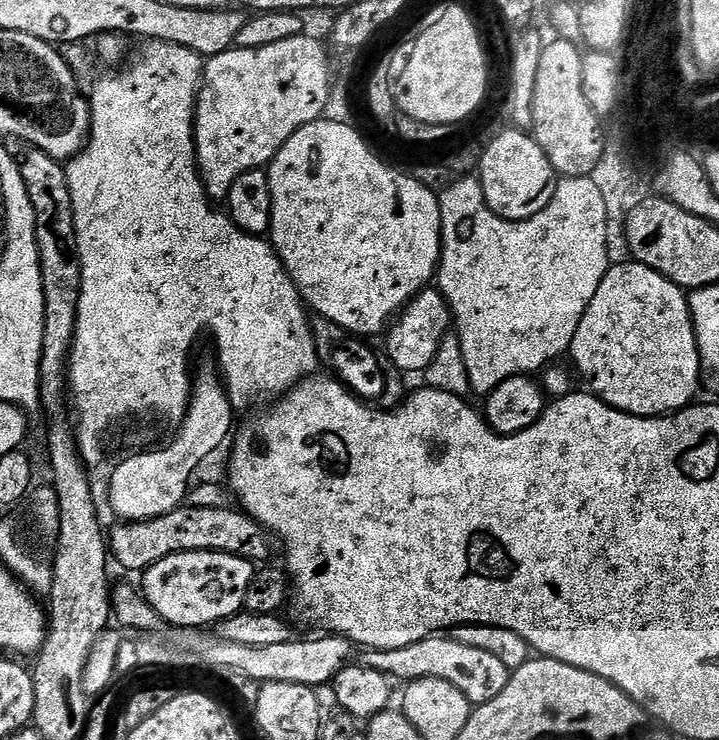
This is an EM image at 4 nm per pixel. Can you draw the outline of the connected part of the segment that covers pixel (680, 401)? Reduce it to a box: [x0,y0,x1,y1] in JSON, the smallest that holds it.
[570,263,702,416]

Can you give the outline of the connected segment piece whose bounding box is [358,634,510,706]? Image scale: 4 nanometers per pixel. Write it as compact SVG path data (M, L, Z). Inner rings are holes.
M433 634L401 648L365 648L359 656L360 666L366 670L378 671L393 681L442 678L442 682L458 686L458 690L462 690L462 694L466 694L466 698L474 706L490 702L490 698L498 698L510 675L510 669L499 658L494 658L494 654L478 650L475 646L462 646L462 642L454 642L448 634Z

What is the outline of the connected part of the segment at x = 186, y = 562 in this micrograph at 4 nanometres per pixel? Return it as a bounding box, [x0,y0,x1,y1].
[142,552,254,629]

